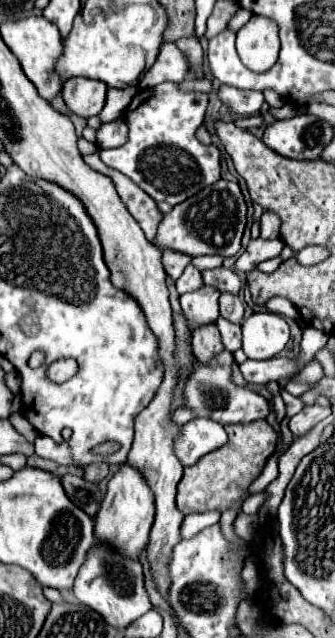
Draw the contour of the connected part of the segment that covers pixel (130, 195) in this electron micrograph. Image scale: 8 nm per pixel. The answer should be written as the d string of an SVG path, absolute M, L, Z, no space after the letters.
M98 153L86 155L84 161L86 161L92 169L108 175L108 177L114 181L114 187L116 187L120 199L124 201L124 205L128 207L130 215L138 221L138 225L140 225L140 229L144 231L146 239L152 241L152 239L154 239L154 229L158 227L158 221L162 219L162 213L160 213L160 209L156 207L156 201L150 199L150 195L146 195L142 189L138 189L138 185L134 185L128 177L122 177L122 173L110 169L110 167L106 167L106 165L102 165Z

